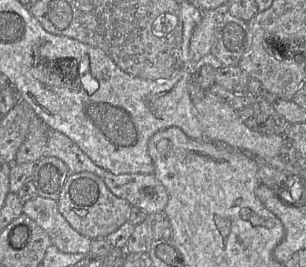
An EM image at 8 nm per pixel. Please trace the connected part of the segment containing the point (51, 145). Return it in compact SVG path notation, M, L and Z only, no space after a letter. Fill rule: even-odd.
M48 129L48 142L43 156L62 160L70 174L92 172L102 179L105 176L105 169L97 166L70 138L53 129Z

